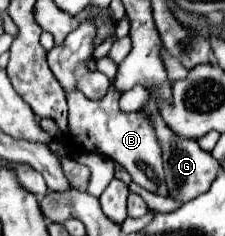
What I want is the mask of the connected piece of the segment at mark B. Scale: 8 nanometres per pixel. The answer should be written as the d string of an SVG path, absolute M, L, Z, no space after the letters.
M110 86L104 100L94 102L88 100L80 90L72 90L66 94L68 100L68 122L70 122L70 138L76 150L84 152L98 152L112 160L118 160L126 172L130 174L132 182L142 186L148 192L168 196L168 188L164 182L164 166L158 140L154 136L154 128L146 120L144 114L132 112L122 114L118 108L120 94Z

